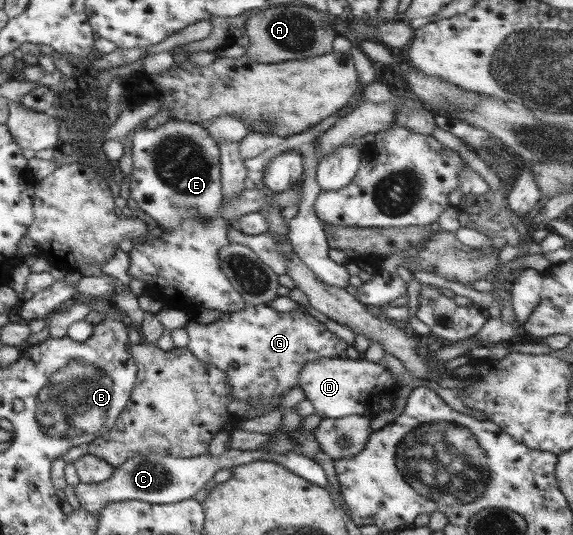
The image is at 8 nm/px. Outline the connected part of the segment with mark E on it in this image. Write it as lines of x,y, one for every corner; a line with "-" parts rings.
168,120
164,124
161,124
161,126
153,128
153,130
140,128
140,124
136,128
137,130
134,131
130,144
132,171
128,186
129,196
133,198
137,203
137,206
145,212
147,216
153,218
156,224
161,226
165,231
161,234
161,236
163,236
162,239
153,239
149,243
143,243
131,247
130,252
128,253
130,264
127,267
127,276
129,276
130,280
139,280
139,282
147,284
147,287
145,287
146,295
151,299
158,301
162,308
177,309
188,315
194,315
196,311
202,308
207,308
207,310
219,310
219,312
223,313
241,310
246,305
246,302
243,300
243,297
231,287
231,283
227,281
227,277
223,274
223,271
219,269
220,263
218,260
218,250
221,246
225,246
225,244
228,243
227,226
229,224
223,221
223,217
221,217
221,213
219,213
223,194
221,194
220,152
218,151
218,146
215,143
215,140
209,136
209,132
204,130
204,125
197,125
189,122
183,123

